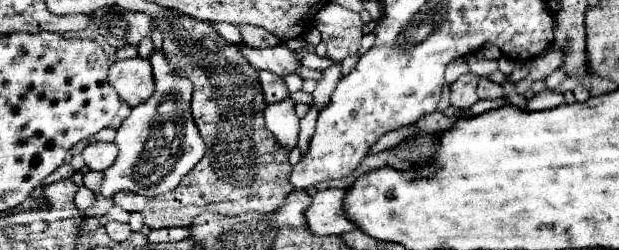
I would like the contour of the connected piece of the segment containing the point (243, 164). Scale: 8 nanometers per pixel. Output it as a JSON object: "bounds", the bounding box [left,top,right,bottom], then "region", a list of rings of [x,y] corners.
{"bounds":[112,17,294,229],"region":[[[172,17],[172,19],[156,19],[156,21],[162,27],[164,51],[166,57],[172,61],[172,67],[184,73],[194,83],[192,117],[206,143],[206,153],[202,161],[180,181],[180,185],[174,191],[158,197],[142,197],[132,191],[120,191],[112,197],[114,203],[130,213],[134,211],[140,213],[144,217],[144,225],[148,225],[150,229],[190,227],[194,217],[198,217],[200,213],[238,215],[246,211],[258,211],[258,213],[278,211],[284,205],[286,195],[294,191],[294,187],[288,183],[288,173],[292,169],[288,161],[290,151],[278,147],[272,133],[264,127],[262,109],[266,107],[266,103],[262,99],[256,69],[246,63],[246,59],[238,53],[238,47],[218,37],[218,33],[210,27],[208,21],[198,21],[192,17]]]}

